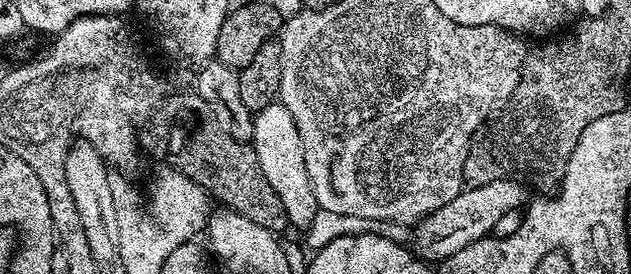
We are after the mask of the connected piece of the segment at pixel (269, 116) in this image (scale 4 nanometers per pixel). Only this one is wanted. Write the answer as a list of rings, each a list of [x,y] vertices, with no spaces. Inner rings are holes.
[[[274,103],[255,114],[254,118],[250,144],[262,167],[262,175],[266,175],[266,180],[270,182],[270,187],[274,187],[278,199],[282,199],[289,226],[293,230],[296,228],[306,231],[314,221],[318,206],[314,199],[310,175],[306,171],[306,155],[302,151],[302,139],[298,135],[294,115],[290,115],[284,105]]]

